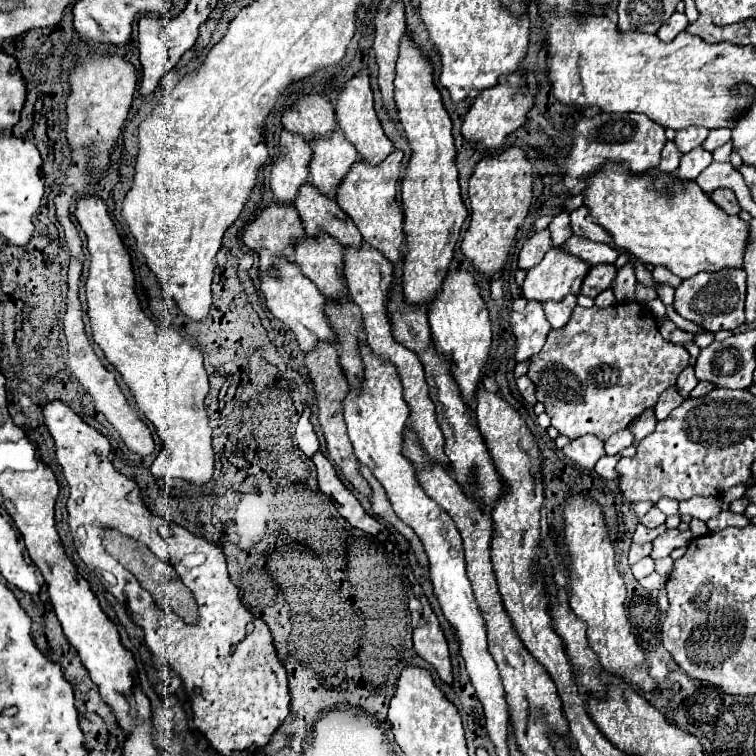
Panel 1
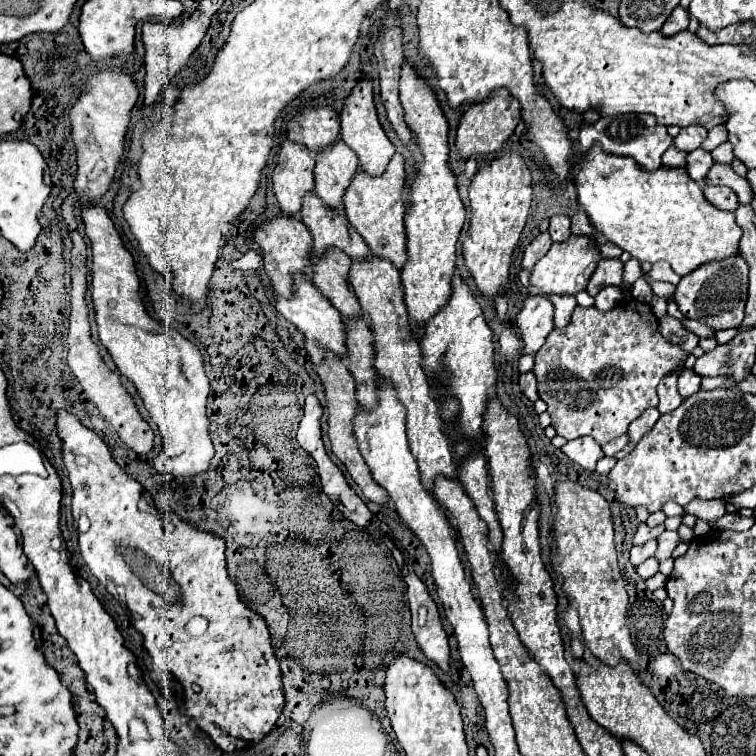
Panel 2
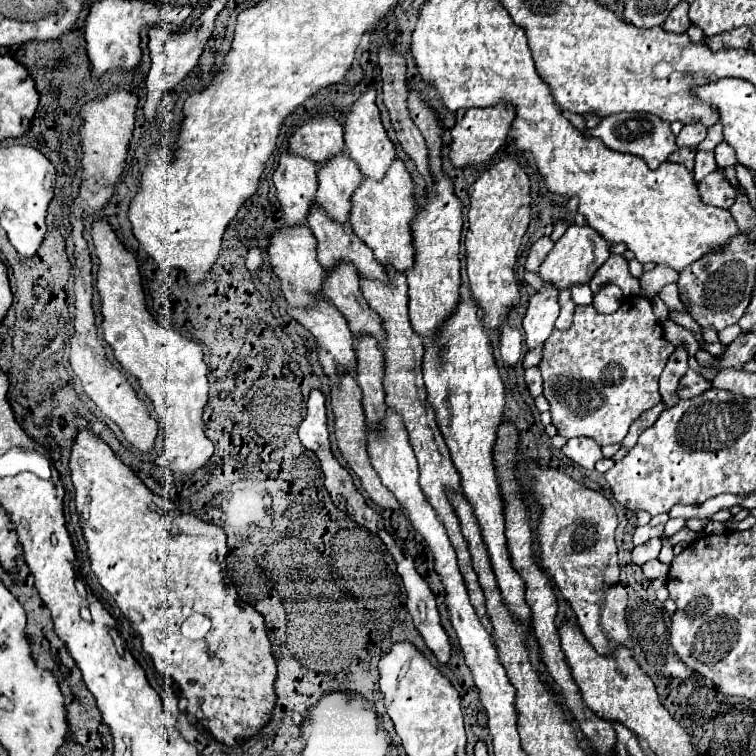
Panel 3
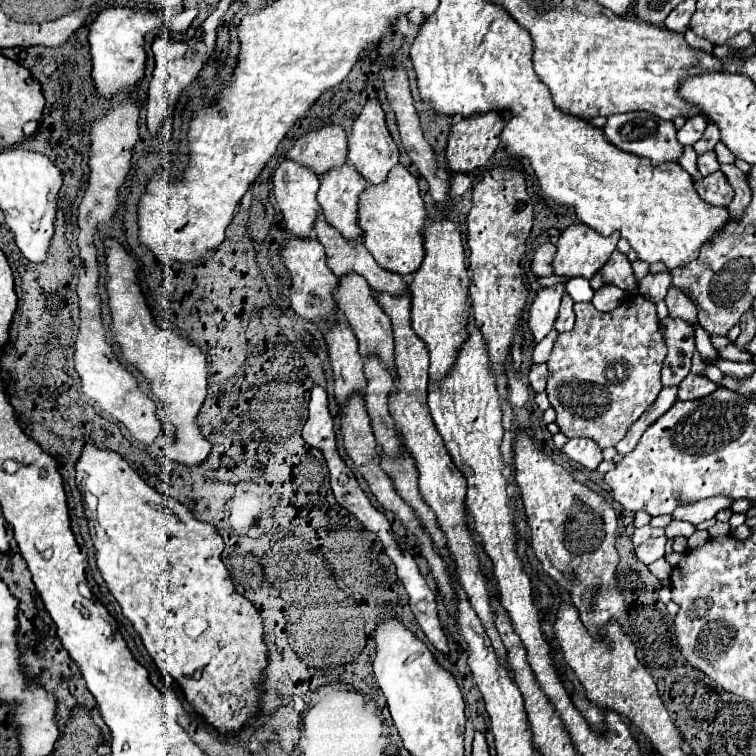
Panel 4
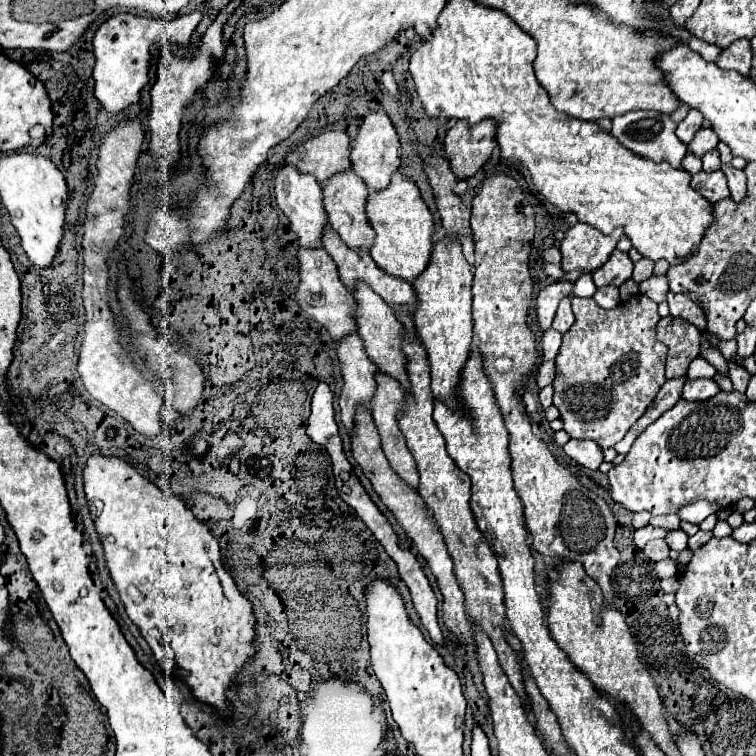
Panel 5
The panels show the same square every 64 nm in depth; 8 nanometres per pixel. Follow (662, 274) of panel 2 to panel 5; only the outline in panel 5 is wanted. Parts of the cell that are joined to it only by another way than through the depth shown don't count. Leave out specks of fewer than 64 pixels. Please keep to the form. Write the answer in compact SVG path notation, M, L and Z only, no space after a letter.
M650 276L648 280L644 280L640 284L640 292L646 294L650 300L654 302L664 302L666 294L668 294L668 280L666 276Z

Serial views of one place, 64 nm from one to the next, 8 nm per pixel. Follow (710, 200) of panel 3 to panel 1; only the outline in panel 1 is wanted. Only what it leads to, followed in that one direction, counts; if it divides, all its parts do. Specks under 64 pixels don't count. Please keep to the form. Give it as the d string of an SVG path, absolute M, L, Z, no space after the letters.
M718 188L718 190L714 190L714 192L710 194L710 200L712 200L714 204L718 204L718 206L720 206L724 212L728 212L728 214L738 214L738 212L740 212L738 200L736 200L736 196L734 196L732 190Z

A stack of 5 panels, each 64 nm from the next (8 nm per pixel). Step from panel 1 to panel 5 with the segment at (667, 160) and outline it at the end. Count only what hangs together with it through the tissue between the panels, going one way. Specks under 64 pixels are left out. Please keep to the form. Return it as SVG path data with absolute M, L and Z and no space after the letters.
M688 152L686 158L684 158L684 162L682 162L682 168L688 170L690 174L696 174L696 172L702 170L702 160L698 156L694 156L692 152Z

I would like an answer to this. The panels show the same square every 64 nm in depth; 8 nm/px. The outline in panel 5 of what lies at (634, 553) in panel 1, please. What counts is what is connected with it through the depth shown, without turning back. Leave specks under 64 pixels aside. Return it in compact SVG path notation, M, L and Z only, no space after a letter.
M652 540L644 546L644 554L658 562L658 560L664 560L664 558L670 558L670 546L664 542L664 540Z

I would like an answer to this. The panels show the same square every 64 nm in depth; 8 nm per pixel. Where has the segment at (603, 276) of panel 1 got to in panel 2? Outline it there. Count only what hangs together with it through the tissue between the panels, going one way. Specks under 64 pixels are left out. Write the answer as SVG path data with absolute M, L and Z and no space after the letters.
M604 258L604 260L598 264L596 272L592 274L586 290L588 290L592 296L596 296L604 286L618 286L618 288L624 286L624 290L626 290L628 294L632 292L632 288L624 284L624 264L622 264L620 258Z

